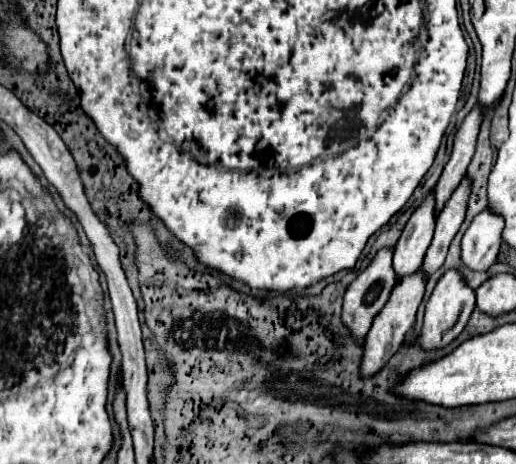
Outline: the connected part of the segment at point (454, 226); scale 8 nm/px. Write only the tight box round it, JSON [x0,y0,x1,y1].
[422,175,472,275]

